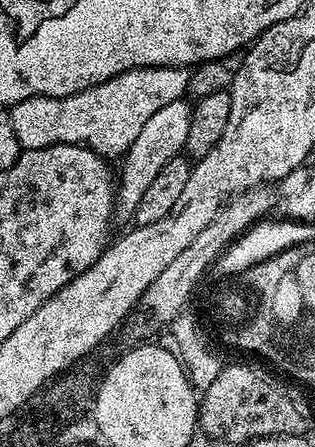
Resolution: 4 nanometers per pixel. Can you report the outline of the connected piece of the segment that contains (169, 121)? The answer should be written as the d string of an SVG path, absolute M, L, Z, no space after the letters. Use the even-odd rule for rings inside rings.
M184 99L163 106L145 122L144 129L137 134L136 141L124 153L121 160L121 163L123 163L121 172L118 171L117 174L115 194L114 213L118 219L120 217L123 220L130 221L134 217L142 195L145 194L146 188L153 182L153 179L157 178L162 167L186 149L191 109L190 103Z

